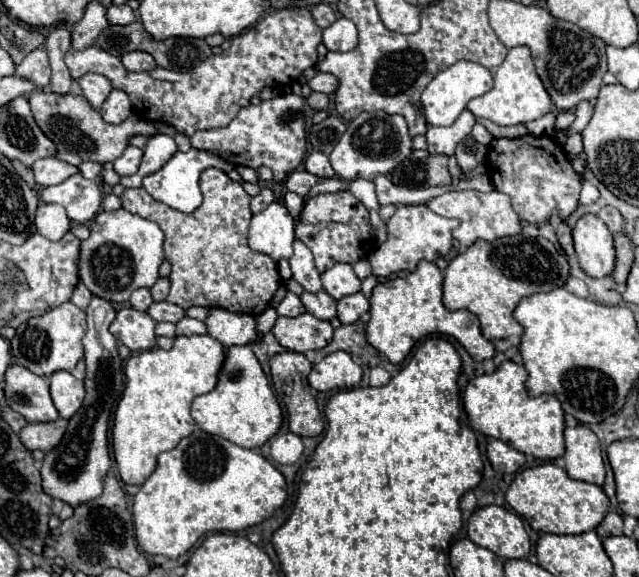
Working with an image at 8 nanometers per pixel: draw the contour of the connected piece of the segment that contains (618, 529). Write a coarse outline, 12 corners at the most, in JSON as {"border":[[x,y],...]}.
{"border":[[608,513],[596,527],[600,539],[622,535],[622,517]]}

